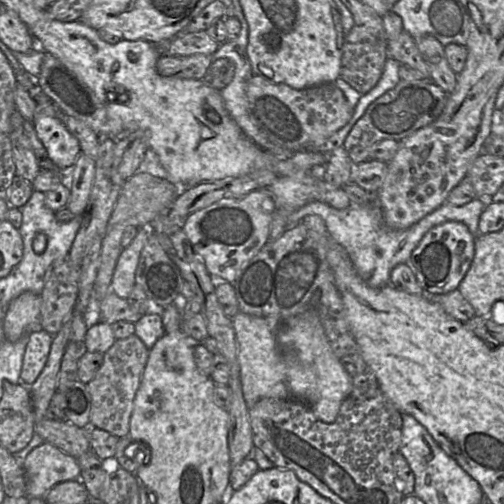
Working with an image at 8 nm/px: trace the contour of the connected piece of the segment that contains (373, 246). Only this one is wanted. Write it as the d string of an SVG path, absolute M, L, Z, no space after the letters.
M347 183L341 188L348 196L350 206L339 210L324 202L309 202L289 215L285 230L295 228L308 215L320 216L327 232L348 253L358 275L372 288L389 285L391 270L398 264L407 263L422 237L434 226L448 221L461 222L468 227L475 239L480 235L479 219L486 207L482 200L474 199L463 206L454 206L445 202L409 228L393 230L384 222L381 202L376 191L364 190L355 183Z

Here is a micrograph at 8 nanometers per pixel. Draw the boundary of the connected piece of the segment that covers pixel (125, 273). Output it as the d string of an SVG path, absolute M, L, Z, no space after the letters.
M149 227L137 228L137 235L118 257L111 282L111 291L124 299L129 297L136 284L135 274L140 253L150 234Z

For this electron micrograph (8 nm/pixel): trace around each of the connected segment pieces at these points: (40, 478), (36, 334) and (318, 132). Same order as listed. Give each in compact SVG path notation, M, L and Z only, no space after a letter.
M43 442L27 455L23 469L29 498L44 498L56 484L76 481L80 477L77 459L48 442Z
M35 328L28 334L28 343L23 356L21 382L33 384L46 365L53 342L53 335L41 328Z
M252 76L246 87L247 112L259 134L269 143L290 151L322 145L351 119L353 109L334 83L294 89L261 76Z

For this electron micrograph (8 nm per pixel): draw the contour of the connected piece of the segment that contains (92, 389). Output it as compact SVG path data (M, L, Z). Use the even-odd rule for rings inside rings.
M136 334L125 339L116 339L113 345L103 354L101 366L93 379L85 384L91 397L89 415L91 427L105 430L118 438L129 434L134 398L148 355L149 349Z

